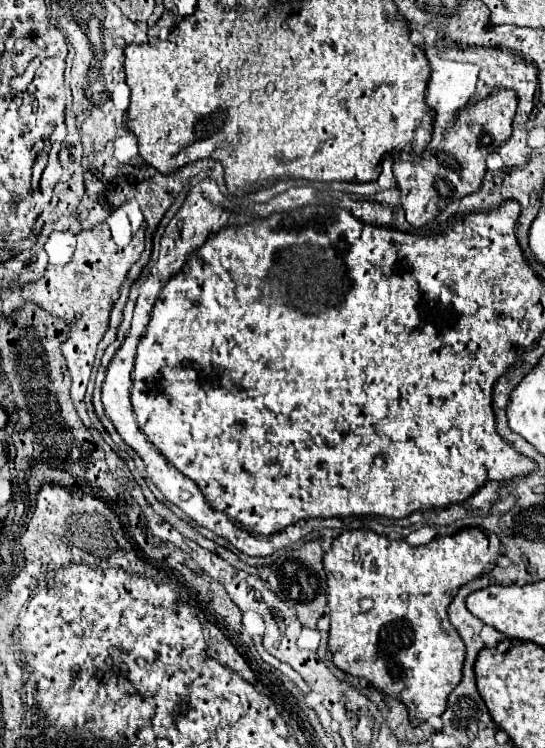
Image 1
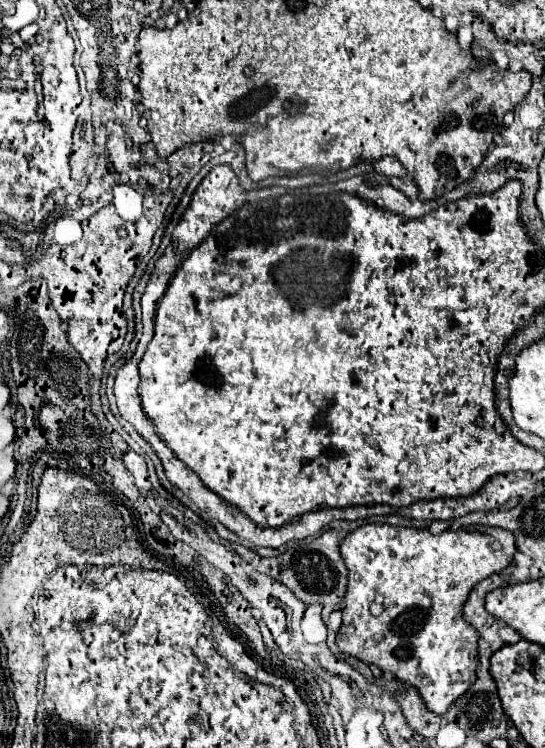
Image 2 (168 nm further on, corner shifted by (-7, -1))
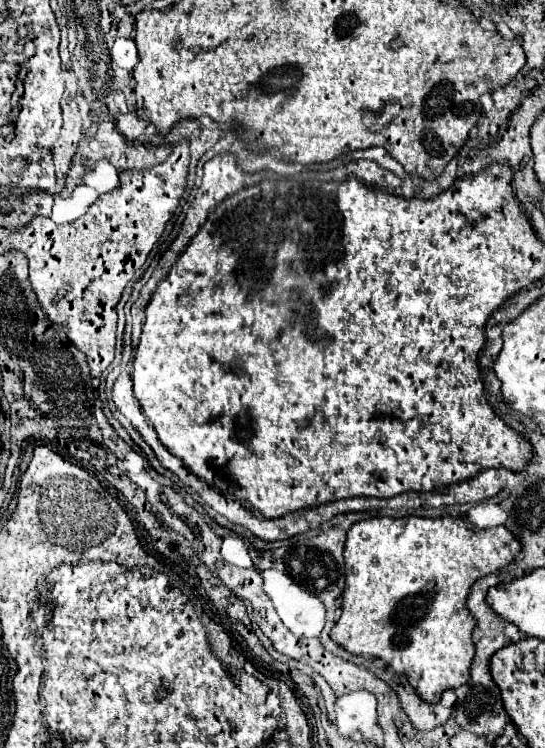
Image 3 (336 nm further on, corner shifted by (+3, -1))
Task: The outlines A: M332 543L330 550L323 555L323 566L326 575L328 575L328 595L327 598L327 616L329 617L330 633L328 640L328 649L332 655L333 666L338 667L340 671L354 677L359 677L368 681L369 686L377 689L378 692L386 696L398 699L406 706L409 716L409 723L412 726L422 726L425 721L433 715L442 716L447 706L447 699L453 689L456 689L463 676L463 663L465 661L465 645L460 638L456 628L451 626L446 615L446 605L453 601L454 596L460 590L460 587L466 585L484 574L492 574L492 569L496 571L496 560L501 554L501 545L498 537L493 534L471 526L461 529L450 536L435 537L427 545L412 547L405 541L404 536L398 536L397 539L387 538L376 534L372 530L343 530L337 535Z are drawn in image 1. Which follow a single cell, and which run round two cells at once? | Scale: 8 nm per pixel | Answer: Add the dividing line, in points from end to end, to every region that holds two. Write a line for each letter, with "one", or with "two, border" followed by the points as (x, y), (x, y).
A: one

